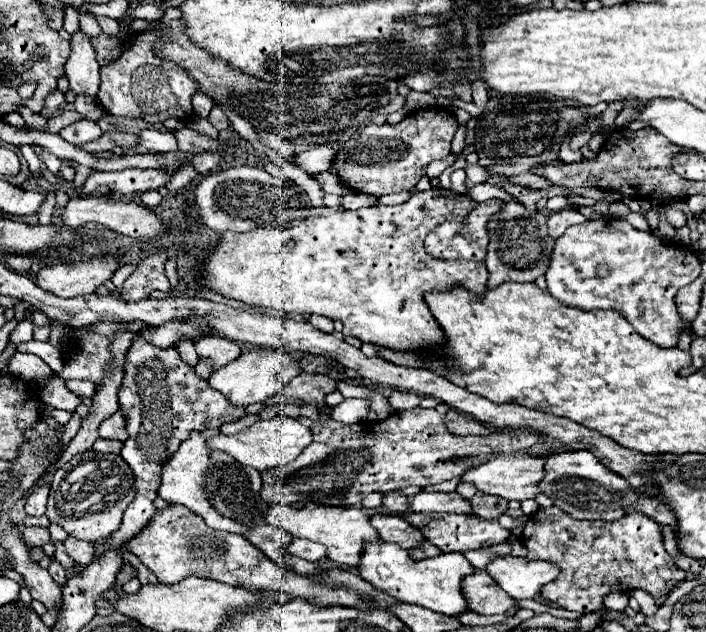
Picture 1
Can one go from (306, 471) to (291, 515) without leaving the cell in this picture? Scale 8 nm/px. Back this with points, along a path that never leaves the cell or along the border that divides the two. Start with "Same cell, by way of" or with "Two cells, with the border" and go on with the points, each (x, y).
Two cells, with the border (269, 505), (281, 503), (297, 505), (301, 504), (306, 499), (316, 501), (317, 503), (325, 504), (329, 507), (360, 506)

